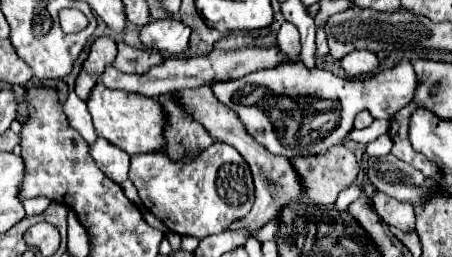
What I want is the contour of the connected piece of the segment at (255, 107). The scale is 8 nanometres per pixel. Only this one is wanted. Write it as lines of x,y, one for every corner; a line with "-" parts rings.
300,60
290,64
280,64
276,68
268,70
256,70
244,78
228,80
228,82
216,82
212,84
212,90
220,102
236,110
236,114
242,118
248,132
272,154
280,154
286,158
296,158
298,154
304,156
316,156
328,152
332,146
344,144
352,130
352,122
360,110
370,110
374,118
390,120
400,108
412,102
414,92
418,88
418,78
410,62
400,62
392,70
384,70
380,74
374,74
370,78
356,78
356,80
344,80
334,76
326,70
308,70

